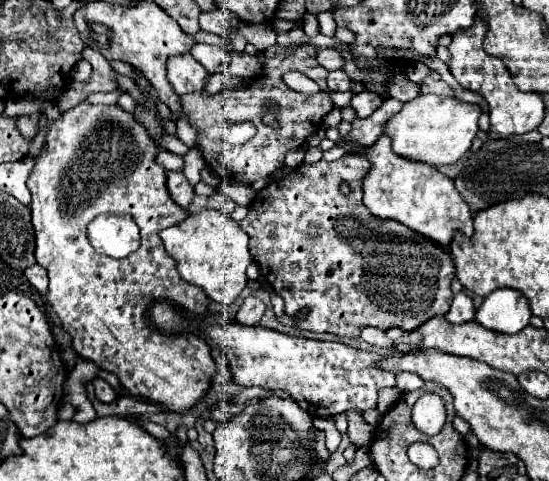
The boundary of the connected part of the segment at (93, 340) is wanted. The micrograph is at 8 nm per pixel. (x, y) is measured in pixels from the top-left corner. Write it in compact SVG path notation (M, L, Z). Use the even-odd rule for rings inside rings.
M79 103L77 107L65 111L59 115L59 119L51 125L47 137L45 137L45 147L47 151L41 153L37 159L35 159L35 167L31 171L31 177L27 181L29 189L31 189L31 195L33 195L33 203L31 203L31 217L33 217L33 227L35 227L35 239L37 239L37 249L35 249L35 259L41 267L47 269L49 273L49 295L47 295L47 301L51 303L51 307L55 309L55 313L59 315L61 323L63 323L63 329L73 337L73 349L79 357L87 359L87 361L93 361L97 367L105 369L105 371L111 371L113 375L119 377L121 385L137 399L147 399L147 401L153 401L153 403L161 403L165 407L169 407L171 411L175 413L187 413L209 389L209 383L215 379L215 373L217 373L217 367L215 367L215 361L211 357L211 349L207 345L207 341L197 335L197 333L177 333L177 335L167 335L163 331L159 331L157 327L153 327L149 323L149 317L147 317L147 309L149 305L155 301L155 299L161 299L165 297L177 306L182 307L184 310L193 313L197 319L201 319L207 311L208 298L205 295L203 289L199 289L197 285L193 283L187 283L185 279L179 277L177 273L177 261L173 257L169 257L169 253L165 251L161 239L159 239L159 233L165 229L165 227L171 227L179 221L183 221L189 213L185 209L181 209L179 205L173 205L173 199L169 197L167 189L165 189L165 171L159 169L159 165L153 161L153 145L149 145L149 139L147 139L147 133L145 129L141 129L141 125L137 125L137 121L133 121L133 115L123 111L119 105L91 105L91 103ZM103 213L115 213L115 215L131 215L135 219L135 223L139 225L141 229L141 247L131 253L129 257L125 259L113 259L113 257L107 257L107 255L101 255L99 251L93 249L93 245L89 243L89 237L87 237L87 225L97 217L97 215L103 215Z

